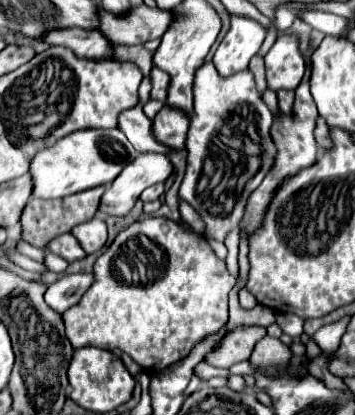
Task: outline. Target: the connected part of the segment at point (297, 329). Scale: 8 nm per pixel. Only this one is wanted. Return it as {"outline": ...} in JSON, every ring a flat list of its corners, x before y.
{"outline":[[279,314,277,316,277,324,291,338,297,338,297,336,303,334,303,320,299,316,295,316,295,314]]}

